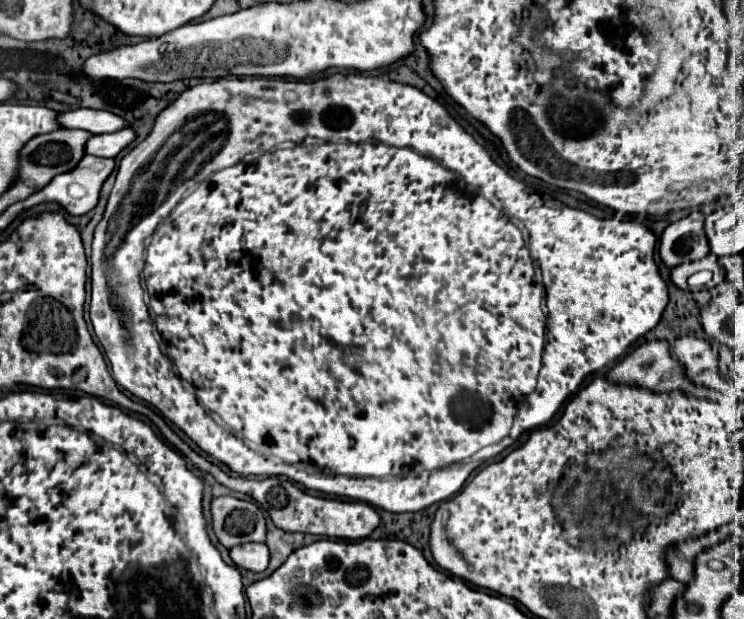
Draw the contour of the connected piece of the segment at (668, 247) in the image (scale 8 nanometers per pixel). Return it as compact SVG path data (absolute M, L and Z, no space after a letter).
M693 209L687 217L671 223L663 231L659 245L659 257L663 265L673 269L681 263L699 261L709 255L709 243L705 241L703 221L703 213L699 209Z

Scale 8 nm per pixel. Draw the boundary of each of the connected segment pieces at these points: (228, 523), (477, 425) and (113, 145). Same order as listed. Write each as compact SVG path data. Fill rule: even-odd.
M217 497L211 501L211 519L219 543L227 549L249 541L265 541L265 517L253 501Z
M335 73L335 74L333 74L333 75L327 75L327 77L321 77L321 79L313 79L313 81L300 81L300 80L293 80L293 79L292 79L292 81L291 81L291 80L289 80L289 79L287 79L287 78L280 78L280 77L271 77L271 78L267 78L267 77L245 77L245 79L239 79L239 77L225 77L225 79L217 79L217 81L211 81L211 83L209 83L209 81L207 81L207 83L203 83L203 84L200 84L200 85L197 85L197 86L195 86L195 87L193 87L193 88L187 88L187 89L186 89L186 90L185 90L185 91L184 91L184 92L183 92L183 93L181 93L181 95L180 95L180 96L179 96L179 97L178 97L178 98L177 98L177 99L176 99L176 100L175 100L175 101L174 101L174 102L173 102L173 103L171 103L171 105L169 105L169 107L167 107L167 109L163 109L163 111L161 111L161 113L159 113L159 115L157 115L157 117L155 117L155 125L153 125L153 129L151 129L151 133L149 133L149 135L147 135L147 139L145 139L145 141L141 141L141 143L139 143L139 145L137 145L137 147L133 147L133 149L131 149L131 151L129 151L129 153L127 153L127 155L125 155L125 157L123 157L123 159L121 159L121 163L119 163L119 171L117 171L117 179L115 179L115 185L113 185L113 191L111 191L111 195L109 195L109 201L107 201L107 207L105 207L105 213L103 213L103 219L101 219L101 221L99 221L99 223L97 223L97 227L95 227L95 237L93 237L93 253L91 253L91 287L93 287L93 291L91 291L91 303L89 303L89 317L91 317L91 325L93 325L93 331L95 331L95 335L97 335L97 339L99 339L99 343L101 343L101 345L103 345L103 351L105 351L105 355L107 355L107 359L109 359L109 363L111 363L111 373L113 373L113 379L115 379L115 381L117 381L117 385L121 385L121 387L123 387L123 389L125 389L125 391L129 391L129 393L131 393L131 395L134 395L134 396L135 396L135 397L137 397L137 398L139 398L139 399L143 399L143 401L147 401L147 403L151 403L151 405L155 405L155 407L157 407L157 409L159 409L159 411L161 411L161 415L163 415L163 417L165 417L165 419L169 419L169 421L171 421L171 423L173 423L173 425L175 425L175 427L179 427L179 429L181 429L181 431L183 431L183 433L185 433L185 435L187 435L187 437L189 437L189 439L191 439L191 441L195 441L195 443L197 443L197 445L199 445L199 447L201 447L201 449L203 449L203 451L205 451L205 453L209 453L209 455L211 455L211 457L213 457L213 459L217 459L217 461L221 461L221 463L225 463L225 465L227 465L227 467L229 467L229 469L231 469L231 471L235 471L235 473L239 473L239 475L263 475L263 477L271 477L271 475L285 475L285 477L289 477L289 479L291 479L291 481L295 481L295 483L301 483L301 485L305 485L305 487L307 487L307 489L315 489L315 491L321 491L321 493L327 493L327 495L337 495L337 497L349 497L349 499L355 499L355 501L365 501L365 503L369 503L369 505L373 505L373 507L379 507L379 509L383 509L383 511L391 511L391 513L407 513L407 511L411 511L411 513L415 513L415 511L421 511L421 509L427 509L427 507L429 507L429 505L433 505L433 503L437 503L437 501L445 501L445 499L449 499L449 497L451 497L451 495L455 495L455 493L457 493L457 491L459 491L459 489L461 489L461 487L463 487L463 483L465 483L465 481L467 481L467 477L469 477L469 475L471 475L471 473L473 473L473 471L475 471L475 469L477 469L477 467L480 467L480 466L481 466L481 465L482 465L482 464L483 464L483 463L485 463L485 462L486 462L486 461L488 461L488 460L490 460L490 459L491 459L491 458L493 458L493 457L495 457L495 456L496 456L496 455L498 455L498 454L500 454L500 453L501 453L501 452L502 452L502 451L503 451L503 449L507 449L507 447L509 447L509 445L513 445L513 443L515 443L515 441L517 441L517 439L519 439L519 437L521 437L521 433L523 433L523 431L531 431L531 429L537 429L537 427L541 427L541 425L545 425L545 423L547 423L547 421L549 421L549 419L551 419L551 417L553 417L553 415L555 415L555 413L557 413L557 411L559 411L559 407L561 407L561 405L563 405L563 403L565 403L565 401L567 401L567 399L569 399L569 397L571 397L571 395L573 395L573 393L577 393L577 389L579 389L579 385L581 385L581 383L582 383L582 387L586 387L586 386L587 386L587 385L589 385L589 383L591 383L591 381L592 381L592 380L593 380L593 378L594 378L594 376L593 376L593 375L591 375L591 373L593 373L593 371L597 371L597 369L601 369L601 367L605 367L605 365L609 365L609 363L615 363L615 361L617 361L617 359L621 359L621 355L625 355L625 351L627 351L627 349L629 349L629 345L631 345L631 343L635 343L635 341L637 341L637 339L639 339L639 337L643 337L643 335L645 335L645 333L647 333L647 331L651 331L651 329L653 329L653 327L655 327L655 325L657 325L657 323L659 323L659 319L661 319L661 313L663 313L663 309L665 309L665 305L667 305L667 301L669 301L669 295L667 295L667 285L665 285L665 281L663 281L663 279L661 279L661 275L659 275L659 269L657 269L657 265L655 265L655 261L653 261L653 251L655 251L655 235L653 235L653 233L651 233L651 231L649 231L649 229L647 229L647 227L645 227L645 225L641 225L641 223L635 223L635 221L615 221L615 219L597 219L597 217L593 217L593 215L589 215L589 213L585 213L585 211L579 211L579 209L571 209L571 207L567 207L567 205L563 205L563 203L561 203L561 202L560 202L560 201L557 201L557 200L556 200L556 199L553 199L553 198L552 198L552 197L549 197L549 198L547 198L547 199L546 199L546 200L545 200L545 201L543 201L543 199L541 199L541 195L537 195L537 193L535 193L535 191L531 191L531 189L529 189L529 187L527 187L527 185L523 185L523 183L521 183L521 181L517 181L517 179L513 179L513 177L511 177L511 175L507 175L507 173L505 173L505 171L503 171L503 169L501 169L501 167L499 167L499 165L497 165L497 163L495 163L495 161L493 161L493 159L491 159L491 157L489 157L489 153L487 153L487 151L485 151L485 149L483 149L483 147L481 147L481 145L479 145L479 143L477 143L477 141L475 141L475 139L473 139L473 137L471 137L471 135L469 135L469 133L465 133L465 131L463 131L463 127L461 127L461 125L459 125L459 123L457 123L457 121L455 121L455 119L453 119L453 117L451 117L451 115L449 115L449 113L447 113L447 111L445 111L445 109L443 109L443 107L441 107L441 105L439 105L439 103L437 103L437 101L433 101L433 99L431 99L431 97L427 97L427 95L425 95L425 93L421 93L421 91L419 91L419 89L415 89L415 87L411 87L411 85L405 85L405 83L399 83L399 81L392 81L392 80L389 80L389 79L387 79L387 78L385 78L385 77L382 77L382 76L373 76L373 75L361 75L361 74L356 74L356 75L355 75L355 74L347 74L347 75L344 75L344 74L343 74L343 73ZM257 101L263 101L263 107L259 107L259 105L257 105ZM267 103L269 103L269 105L271 105L271 109L273 109L273 103L275 103L275 105L277 105L277 117L275 117L275 121L273 121L273 111L271 111L271 113L267 113L267 111L265 111L265 109L269 109L269 107L265 107L265 105L267 105ZM457 173L459 173L459 175L461 175L461 177L463 177L463 181L465 181L465 183L467 183L467 185L471 185L471 187L473 187L473 189L474 189L474 190L475 190L475 191L477 191L477 193L473 193L473 191L469 191L469 189L467 189L467 185L465 185L465 183L463 183L463 181L461 181L461 177L457 177ZM147 235L151 235L151 243L149 243L149 247L147 247L147 259L145 259L145 287L147 287L147 291L149 291L149 307L151 307L151 309L153 309L153 311L155 311L155 319L153 319L153 321L155 321L155 325L153 325L153 321L151 321L151 317L149 317L149 313L147 313L147 307L145 307L145 303L143 303L143 289L141 289L141 271L143 271L143 249L145 249L145 245L143 245L143 241L145 241L145 237L147 237ZM523 238L524 238L524 240L525 240L525 241L526 241L526 243L527 243L527 242L528 242L528 241L529 241L529 249L531 249L531 255L529 255L529 249L527 249L527 247L523 247ZM534 263L535 263L535 264L536 264L536 265L537 265L537 266L539 266L539 267L541 267L541 271L543 271L543 284L540 284L540 285L541 285L541 286L543 286L543 298L542 298L542 303L541 303L541 299L539 299L539 297L541 297L541 289L539 289L539 285L537 285L537 281L535 281L535 275L533 275L533 264L534 264ZM111 295L115 295L115 297L117 297L117 301L119 301L119 303L121 303L121 311L123 311L123 313L125 313L125 315L123 315L123 317L119 317L119 313L117 313L117 311L115 311L115 309L113 309L113 305L111 305ZM155 327L157 327L157 331L159 331L159 335L161 335L161 341L163 341L163 351L165 351L165 355L163 355L163 353L161 353L161 349L159 349L159 343L157 343L157 339L155 339L155 335L153 335L153 331L155 331Z
M125 127L115 133L103 133L103 135L91 135L85 143L85 153L87 155L97 155L97 157L115 157L123 147L127 147L135 139L133 129Z

